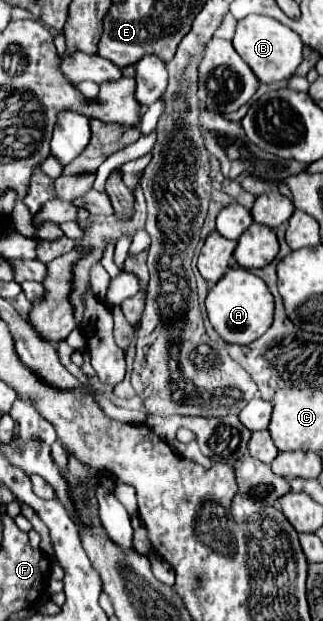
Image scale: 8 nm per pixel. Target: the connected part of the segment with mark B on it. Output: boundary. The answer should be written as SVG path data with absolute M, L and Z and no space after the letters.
M245 16L243 20L239 20L237 22L237 34L233 38L233 48L249 64L253 74L263 84L291 78L303 60L301 38L291 28L283 26L281 22L277 22L269 16Z

